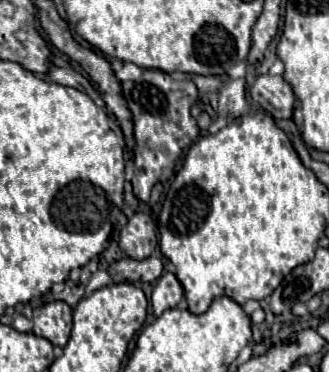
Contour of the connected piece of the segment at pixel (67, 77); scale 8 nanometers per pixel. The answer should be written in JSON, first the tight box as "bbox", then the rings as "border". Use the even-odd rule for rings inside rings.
{"bbox":[44,67,104,107],"border":[[[50,67],[50,71],[44,75],[48,81],[54,81],[54,83],[60,83],[60,85],[66,85],[66,87],[74,87],[86,95],[90,95],[100,107],[104,107],[98,91],[92,87],[92,83],[80,75],[78,71],[74,71],[72,67]]]}

